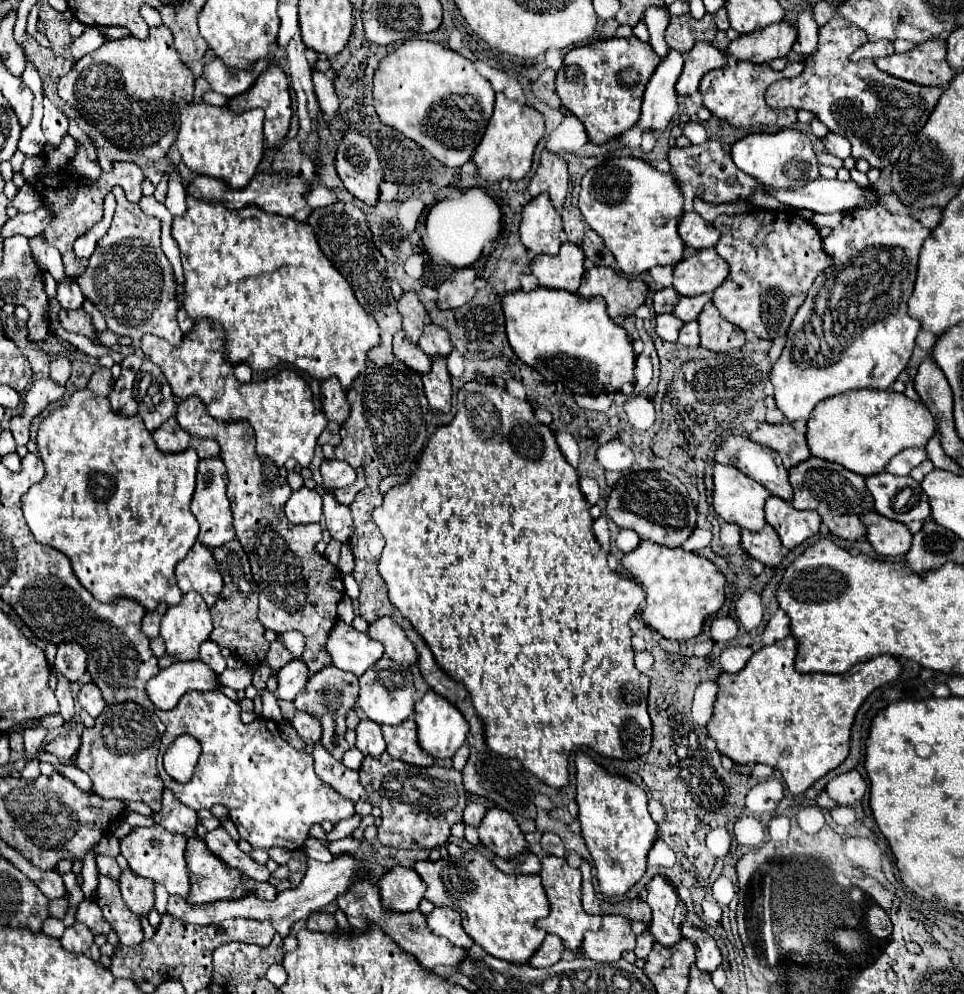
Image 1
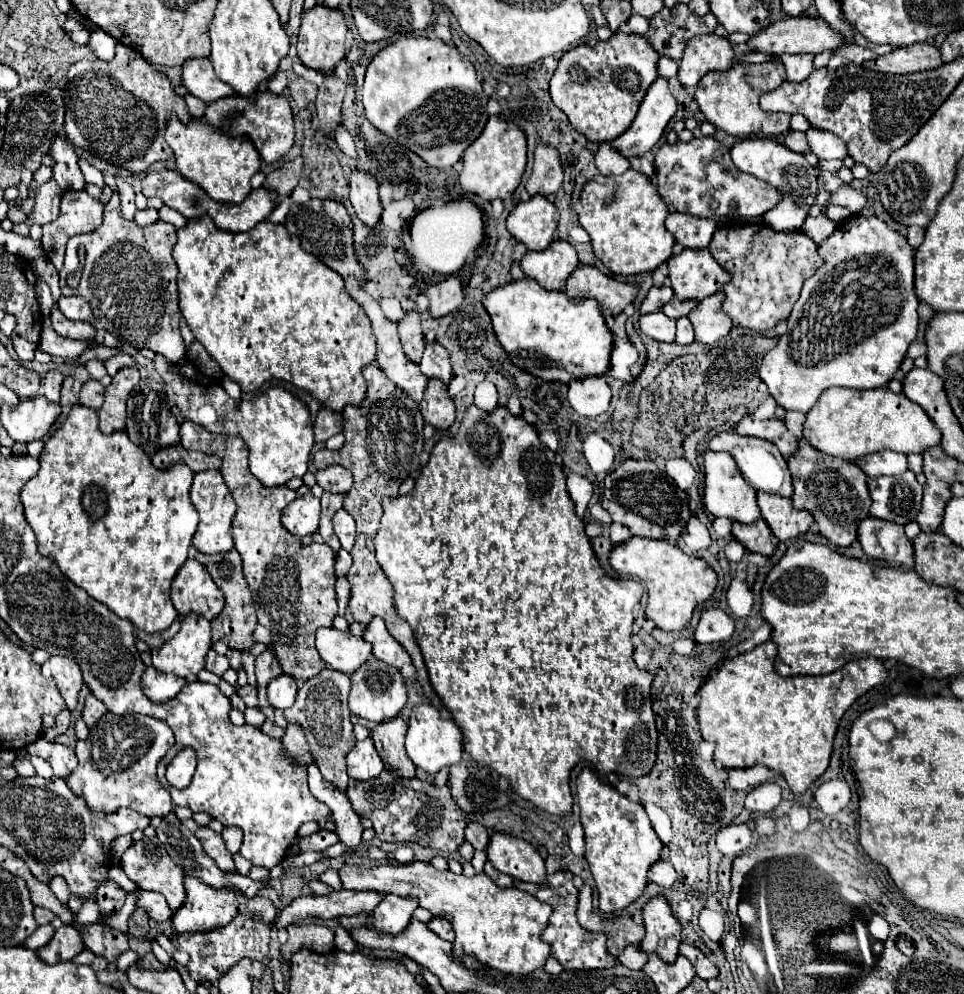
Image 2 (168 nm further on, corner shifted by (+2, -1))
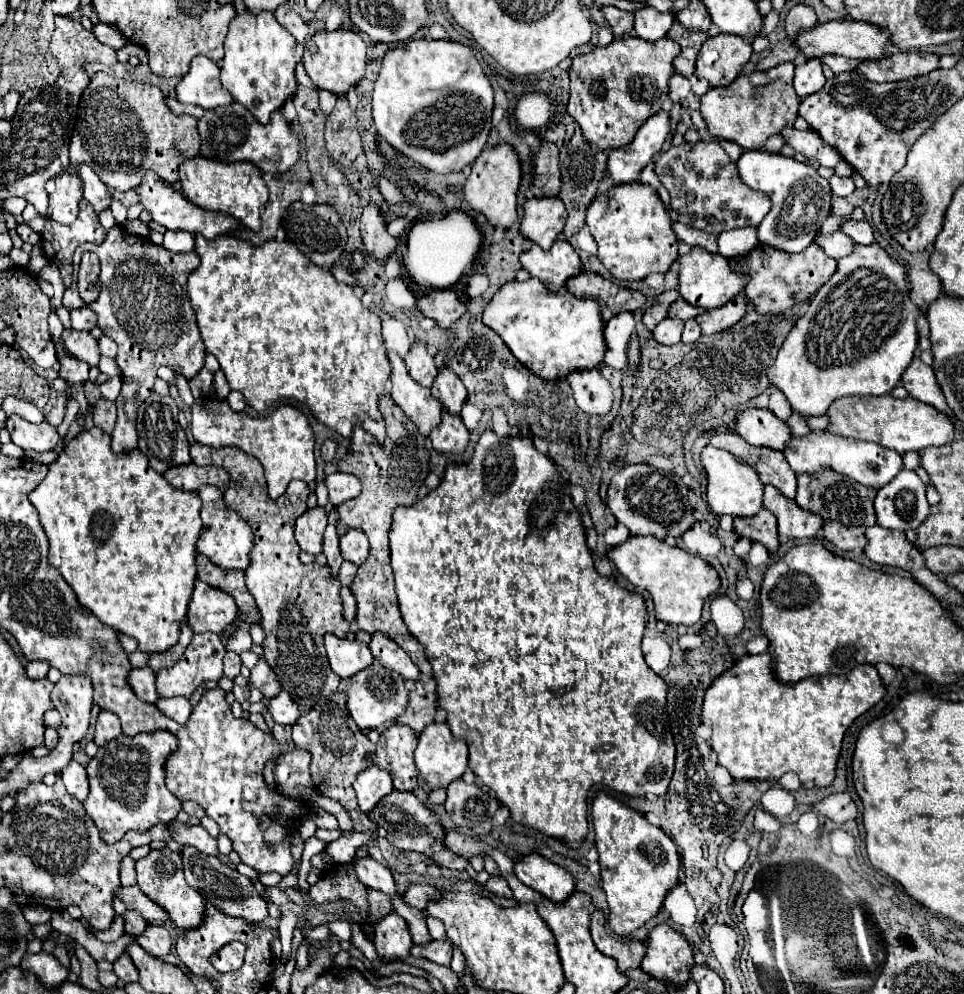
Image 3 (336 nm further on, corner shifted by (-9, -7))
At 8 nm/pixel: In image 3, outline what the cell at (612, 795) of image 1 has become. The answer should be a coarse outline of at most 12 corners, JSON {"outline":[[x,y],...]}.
{"outline":[[602,790],[592,802],[608,922],[628,936],[678,884],[676,844]]}

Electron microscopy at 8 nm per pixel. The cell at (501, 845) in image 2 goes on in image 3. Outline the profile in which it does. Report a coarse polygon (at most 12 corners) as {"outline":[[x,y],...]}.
{"outline":[[540,854],[514,864],[518,880],[554,902],[574,878]]}

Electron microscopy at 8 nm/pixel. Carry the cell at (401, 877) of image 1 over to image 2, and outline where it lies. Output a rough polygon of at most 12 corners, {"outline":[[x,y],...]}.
{"outline":[[385,896],[371,918],[381,934],[399,934],[417,908],[413,898]]}

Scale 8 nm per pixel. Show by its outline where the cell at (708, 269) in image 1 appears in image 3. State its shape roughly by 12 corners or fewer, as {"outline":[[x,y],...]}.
{"outline":[[720,254],[680,256],[678,292],[712,310],[730,302],[746,276]]}

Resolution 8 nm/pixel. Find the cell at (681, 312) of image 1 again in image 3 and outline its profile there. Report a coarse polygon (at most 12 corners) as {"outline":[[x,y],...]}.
{"outline":[[678,298],[668,310],[670,318],[690,320],[700,308]]}

